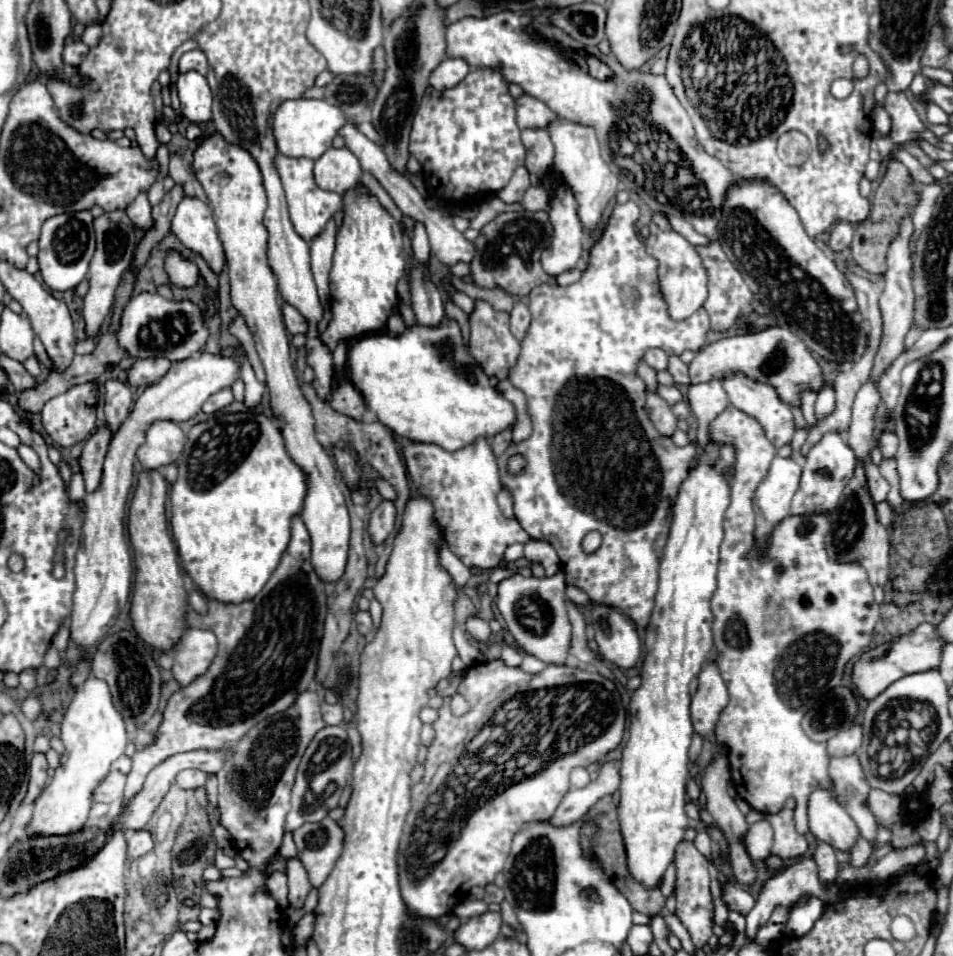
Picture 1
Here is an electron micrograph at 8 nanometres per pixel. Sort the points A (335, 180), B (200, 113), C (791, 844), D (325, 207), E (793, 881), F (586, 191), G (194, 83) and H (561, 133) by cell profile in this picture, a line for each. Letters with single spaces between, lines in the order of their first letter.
A
B G
C
D
E
F H

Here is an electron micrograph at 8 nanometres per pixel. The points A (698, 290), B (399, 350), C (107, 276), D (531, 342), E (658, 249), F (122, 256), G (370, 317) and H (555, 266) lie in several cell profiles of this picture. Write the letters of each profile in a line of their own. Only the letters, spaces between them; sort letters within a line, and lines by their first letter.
A E
B
C F
D
G
H

